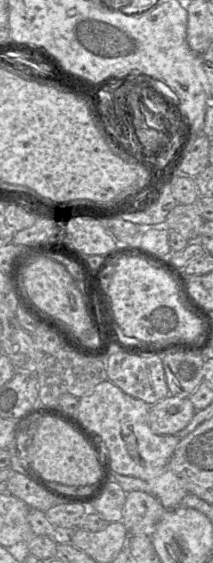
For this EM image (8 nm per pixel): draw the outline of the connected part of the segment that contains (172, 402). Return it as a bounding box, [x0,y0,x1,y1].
[149,396,195,435]

